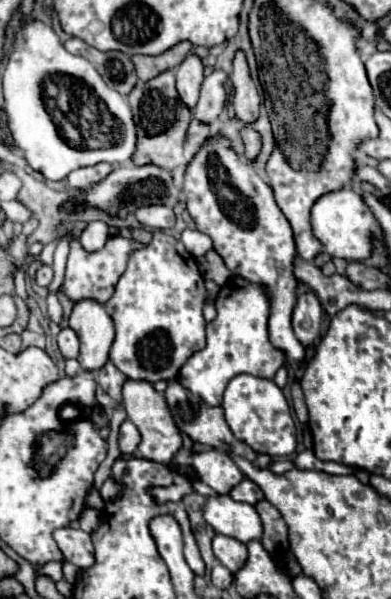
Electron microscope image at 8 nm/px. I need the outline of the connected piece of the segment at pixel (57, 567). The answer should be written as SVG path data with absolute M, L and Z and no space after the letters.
M61 562L59 564L43 564L35 570L37 576L47 576L51 578L53 582L59 582L63 578L63 572L61 572Z

